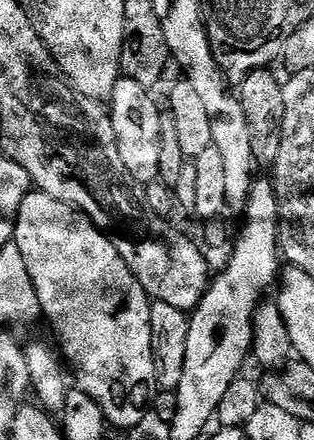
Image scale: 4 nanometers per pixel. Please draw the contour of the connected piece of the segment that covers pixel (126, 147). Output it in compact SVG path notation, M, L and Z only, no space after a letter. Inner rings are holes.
M120 78L113 86L109 101L109 115L113 122L113 134L117 154L121 154L123 171L132 181L147 185L159 180L159 163L161 162L161 122L163 116L150 96L148 85ZM131 175L131 176L130 176Z

